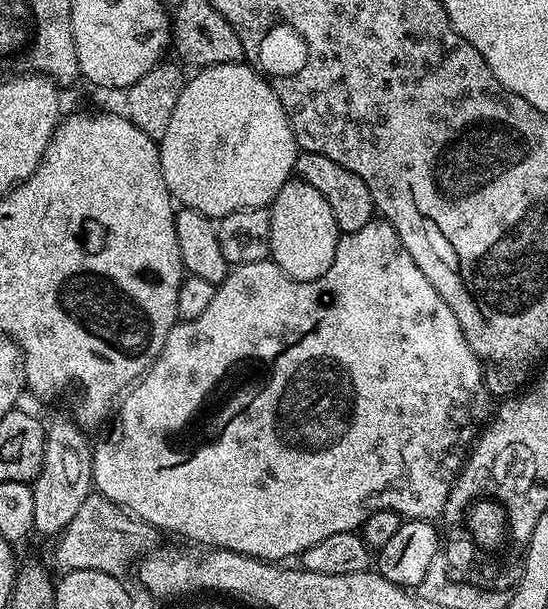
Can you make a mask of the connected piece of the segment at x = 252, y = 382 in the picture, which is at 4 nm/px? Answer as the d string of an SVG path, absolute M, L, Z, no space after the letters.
M374 217L369 223L362 225L362 229L341 234L334 253L334 262L330 265L330 269L326 269L326 273L322 273L322 277L318 277L314 281L289 279L278 269L276 263L268 259L233 266L226 278L218 284L214 293L214 301L210 301L210 305L206 305L205 311L199 317L177 321L174 324L158 353L158 357L152 362L152 366L135 383L131 384L130 390L123 396L123 399L124 404L120 407L120 420L116 423L116 440L113 443L99 444L97 442L95 444L92 453L93 488L108 498L111 503L116 503L124 508L129 515L156 528L157 532L173 531L174 534L181 535L184 539L193 539L194 542L200 543L196 545L207 545L209 548L221 551L233 551L239 555L249 555L265 561L291 560L288 559L291 555L292 558L298 557L306 549L318 545L318 541L323 541L324 538L330 537L334 533L346 533L363 528L364 522L373 511L393 511L405 520L439 520L444 514L444 506L448 500L452 484L455 483L456 476L460 474L460 468L464 466L464 460L473 446L474 440L490 419L490 407L488 411L490 392L484 383L484 368L480 366L478 357L474 357L474 353L462 333L462 325L458 325L458 317L454 317L450 305L446 305L446 301L442 301L438 289L434 289L434 285L430 285L426 273L422 273L422 269L418 269L418 265L414 265L414 257L410 257L410 253L406 253L398 233L385 219L379 217Z

